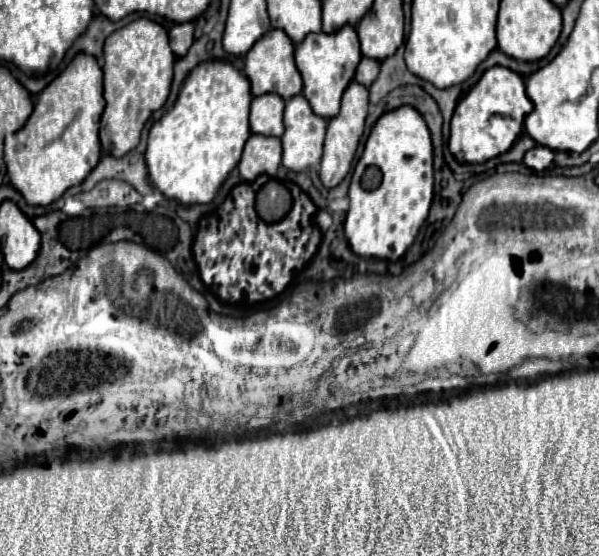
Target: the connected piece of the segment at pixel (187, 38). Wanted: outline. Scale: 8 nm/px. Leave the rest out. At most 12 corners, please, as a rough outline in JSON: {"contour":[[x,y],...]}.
{"contour":[[193,23],[169,31],[173,53],[185,57],[193,43]]}

